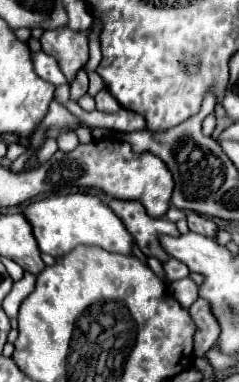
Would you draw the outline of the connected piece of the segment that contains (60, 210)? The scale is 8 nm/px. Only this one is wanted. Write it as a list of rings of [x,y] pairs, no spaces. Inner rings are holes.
[[[67,194],[67,196],[47,196],[37,202],[31,202],[23,216],[33,226],[33,234],[41,252],[51,254],[55,258],[69,254],[79,244],[99,246],[107,252],[131,254],[133,236],[127,232],[125,224],[115,216],[111,208],[107,208],[99,196],[93,194]]]

